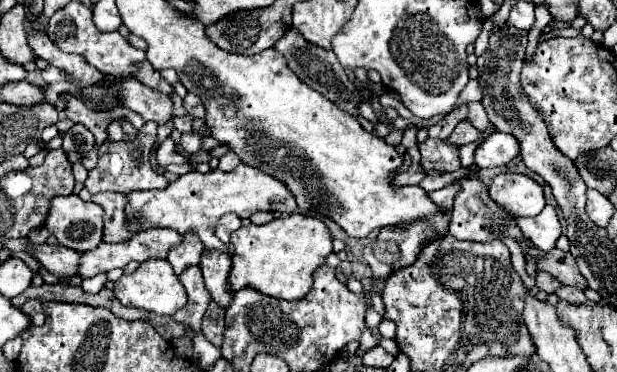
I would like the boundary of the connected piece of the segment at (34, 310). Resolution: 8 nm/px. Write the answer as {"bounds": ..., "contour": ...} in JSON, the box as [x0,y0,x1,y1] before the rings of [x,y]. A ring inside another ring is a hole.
{"bounds":[21,300,43,326],"contour":[[[29,300],[25,302],[25,306],[21,308],[21,312],[25,312],[31,318],[31,326],[41,326],[43,324],[43,310],[41,310],[41,302],[39,300]]]}

